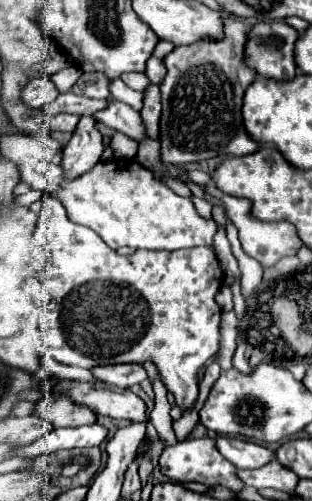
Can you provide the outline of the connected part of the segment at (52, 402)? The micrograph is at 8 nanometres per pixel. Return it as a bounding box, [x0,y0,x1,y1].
[38,397,96,427]

